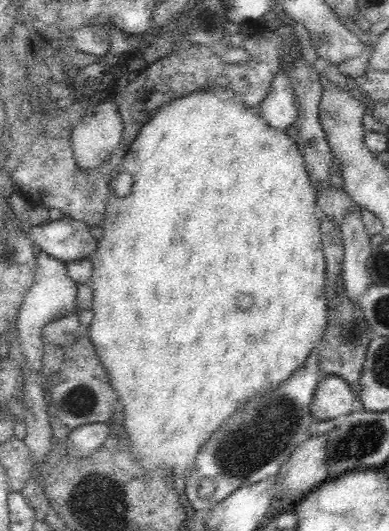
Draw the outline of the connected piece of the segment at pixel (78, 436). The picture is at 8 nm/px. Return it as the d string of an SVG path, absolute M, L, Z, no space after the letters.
M86 424L77 430L71 431L66 439L67 454L73 460L79 460L92 455L102 447L105 438L109 435L109 427L105 424Z

